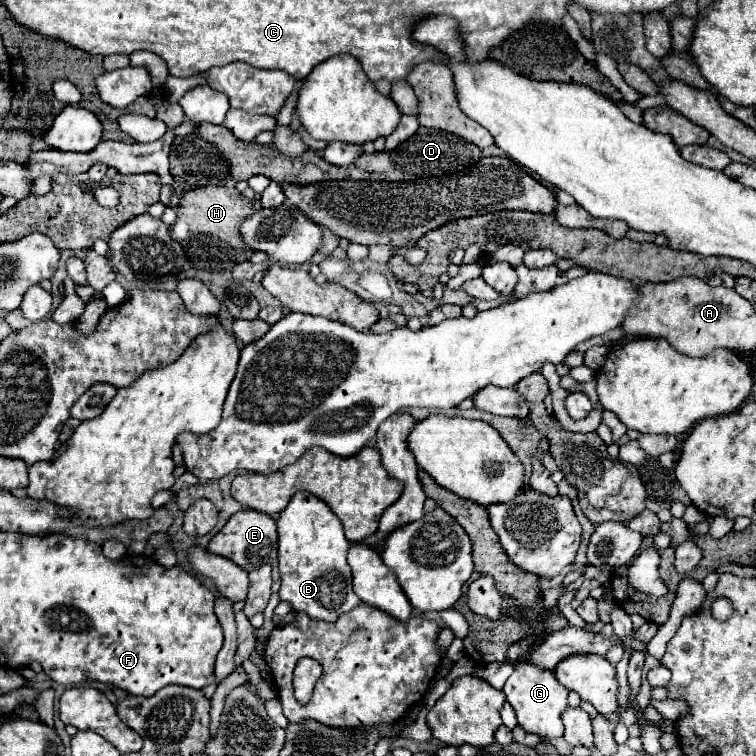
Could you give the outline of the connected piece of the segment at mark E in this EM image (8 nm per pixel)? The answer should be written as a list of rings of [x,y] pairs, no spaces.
[[[252,509],[238,511],[230,517],[230,521],[224,525],[224,529],[212,537],[208,551],[228,557],[230,561],[234,561],[236,565],[240,565],[246,571],[252,571],[260,565],[272,563],[272,561],[276,561],[276,553],[278,553],[276,519],[270,515],[264,515],[260,511],[252,511]]]

